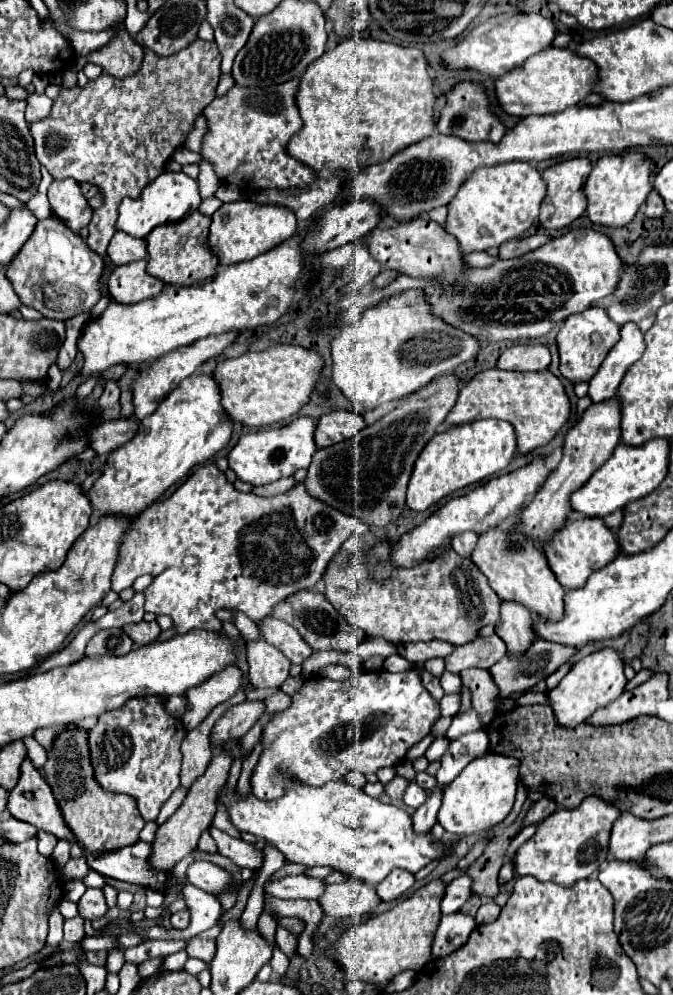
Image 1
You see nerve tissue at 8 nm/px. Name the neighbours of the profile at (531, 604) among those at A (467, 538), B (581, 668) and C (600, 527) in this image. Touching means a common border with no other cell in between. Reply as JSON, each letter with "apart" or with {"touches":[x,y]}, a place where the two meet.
{"A":{"touches":[475,546]},"B":"apart","C":{"touches":[552,570]}}

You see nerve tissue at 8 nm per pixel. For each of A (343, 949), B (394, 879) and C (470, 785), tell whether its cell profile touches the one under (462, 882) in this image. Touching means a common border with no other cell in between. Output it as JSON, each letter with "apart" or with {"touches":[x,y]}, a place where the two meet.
{"A":{"touches":[441,900]},"B":"apart","C":"apart"}

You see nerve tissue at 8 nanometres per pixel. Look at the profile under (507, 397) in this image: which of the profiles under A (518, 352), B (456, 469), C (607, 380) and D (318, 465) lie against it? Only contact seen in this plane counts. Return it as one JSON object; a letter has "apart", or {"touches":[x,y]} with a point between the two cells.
{"A":{"touches":[520,371]},"B":{"touches":[487,418]},"C":"apart","D":{"touches":[450,410]}}

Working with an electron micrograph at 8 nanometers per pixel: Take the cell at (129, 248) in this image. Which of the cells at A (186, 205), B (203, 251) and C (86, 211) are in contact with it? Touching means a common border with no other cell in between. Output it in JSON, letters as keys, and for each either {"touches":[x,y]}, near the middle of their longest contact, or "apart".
{"A":{"touches":[130,235]},"B":{"touches":[146,248]},"C":"apart"}

